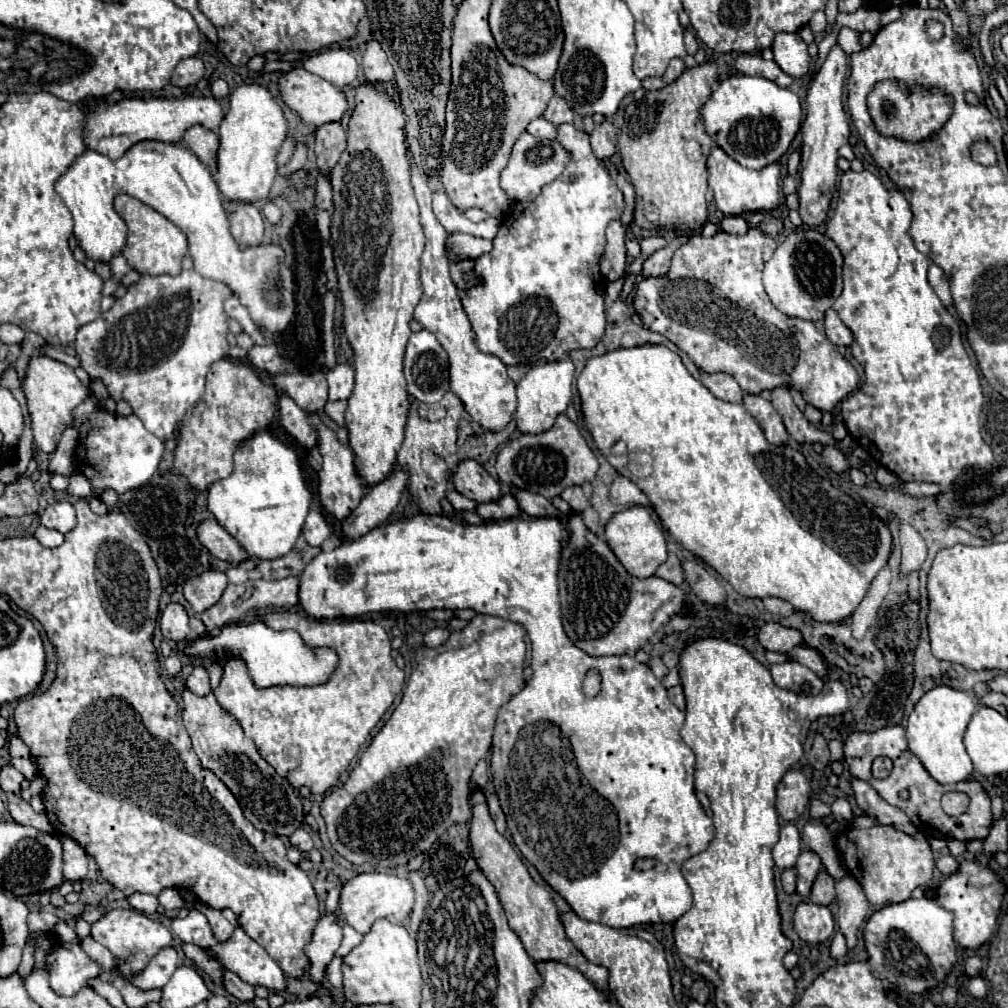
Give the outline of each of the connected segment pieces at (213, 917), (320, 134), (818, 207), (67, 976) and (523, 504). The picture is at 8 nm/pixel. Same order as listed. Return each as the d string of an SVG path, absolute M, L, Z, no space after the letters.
M194 902L194 908L200 910L200 912L208 918L208 922L210 922L210 926L212 926L212 930L214 930L214 936L216 936L218 940L228 940L228 938L232 936L234 926L222 916L220 910L210 908L210 906L202 904L202 902Z
M340 122L324 124L316 132L316 164L322 174L334 168L346 148L346 132L342 130Z
M834 44L808 88L806 122L802 126L802 180L798 188L798 198L800 216L804 224L808 224L810 228L820 226L828 216L830 200L834 196L838 180L838 150L844 144L848 144L850 138L850 124L846 120L842 106L842 88L846 82L847 72L848 56L838 44Z
M56 942L46 954L46 970L58 996L74 996L102 974L102 966L82 950L80 942Z
M508 486L510 492L514 494L514 498L518 500L520 504L520 510L526 512L528 516L562 516L544 496L536 494L536 492L530 492L530 490L522 490L522 488L516 488L516 486Z

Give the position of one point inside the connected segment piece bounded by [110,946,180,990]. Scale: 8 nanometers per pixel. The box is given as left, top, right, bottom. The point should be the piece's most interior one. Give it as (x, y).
(162, 965)

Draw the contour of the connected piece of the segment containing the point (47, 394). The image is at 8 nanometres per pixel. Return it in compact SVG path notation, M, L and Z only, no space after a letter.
M34 356L30 358L26 378L22 382L28 410L32 416L32 430L34 430L34 442L42 452L52 454L56 450L56 444L62 436L62 432L70 426L74 426L74 408L80 406L86 396L88 388L80 382L80 378L74 374L74 370L62 362L56 362L48 356Z

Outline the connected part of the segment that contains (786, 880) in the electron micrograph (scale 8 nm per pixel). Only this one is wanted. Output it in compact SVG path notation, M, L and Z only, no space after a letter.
M788 868L788 870L782 872L782 888L784 888L786 894L794 894L794 892L796 892L794 880L796 880L796 872L794 872L794 868Z

